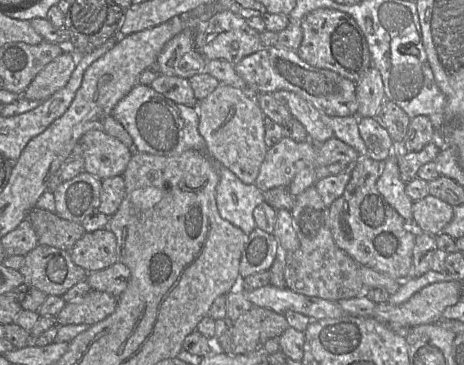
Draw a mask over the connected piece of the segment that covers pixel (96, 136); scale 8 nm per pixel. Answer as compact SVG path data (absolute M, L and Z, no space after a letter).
M93 129L85 133L81 140L85 171L100 180L124 173L133 151L103 129Z

